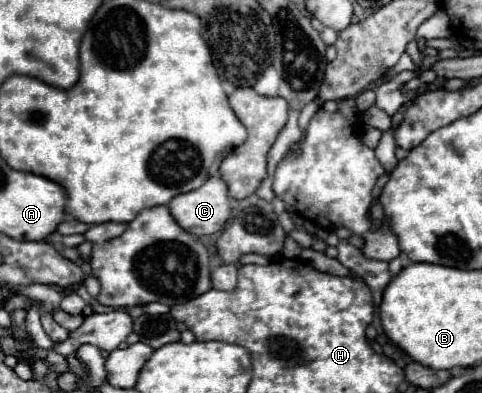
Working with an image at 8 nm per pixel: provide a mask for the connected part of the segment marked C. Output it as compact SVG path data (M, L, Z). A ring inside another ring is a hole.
M213 176L201 188L173 198L169 210L177 224L195 236L219 232L231 218L227 184L221 176Z

